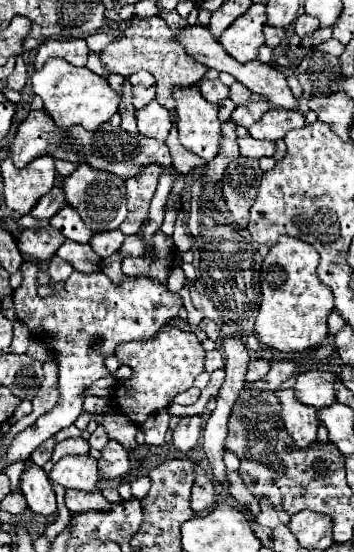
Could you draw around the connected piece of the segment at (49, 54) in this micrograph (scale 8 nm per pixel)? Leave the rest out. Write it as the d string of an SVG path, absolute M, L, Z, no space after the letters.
M70 38L70 40L46 40L34 58L34 68L40 70L46 60L50 58L64 58L66 62L74 66L86 66L88 60L88 46L82 38Z

